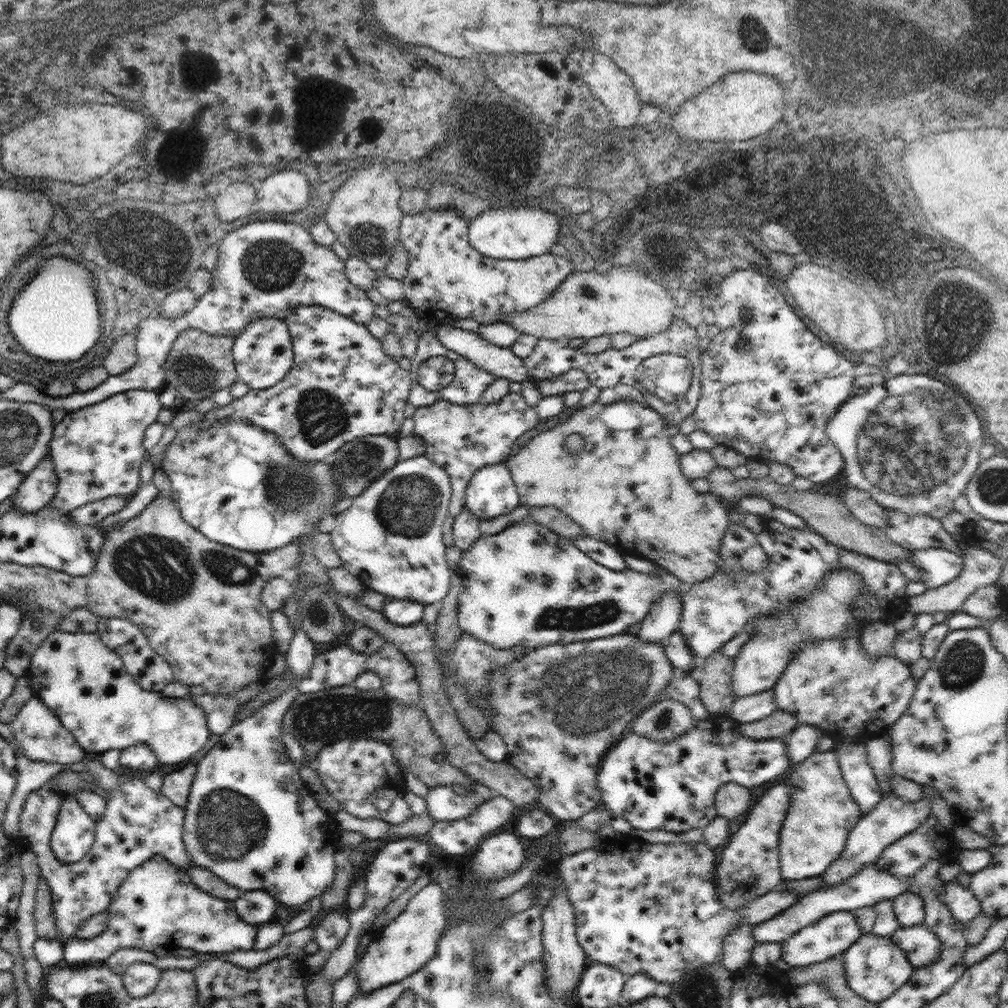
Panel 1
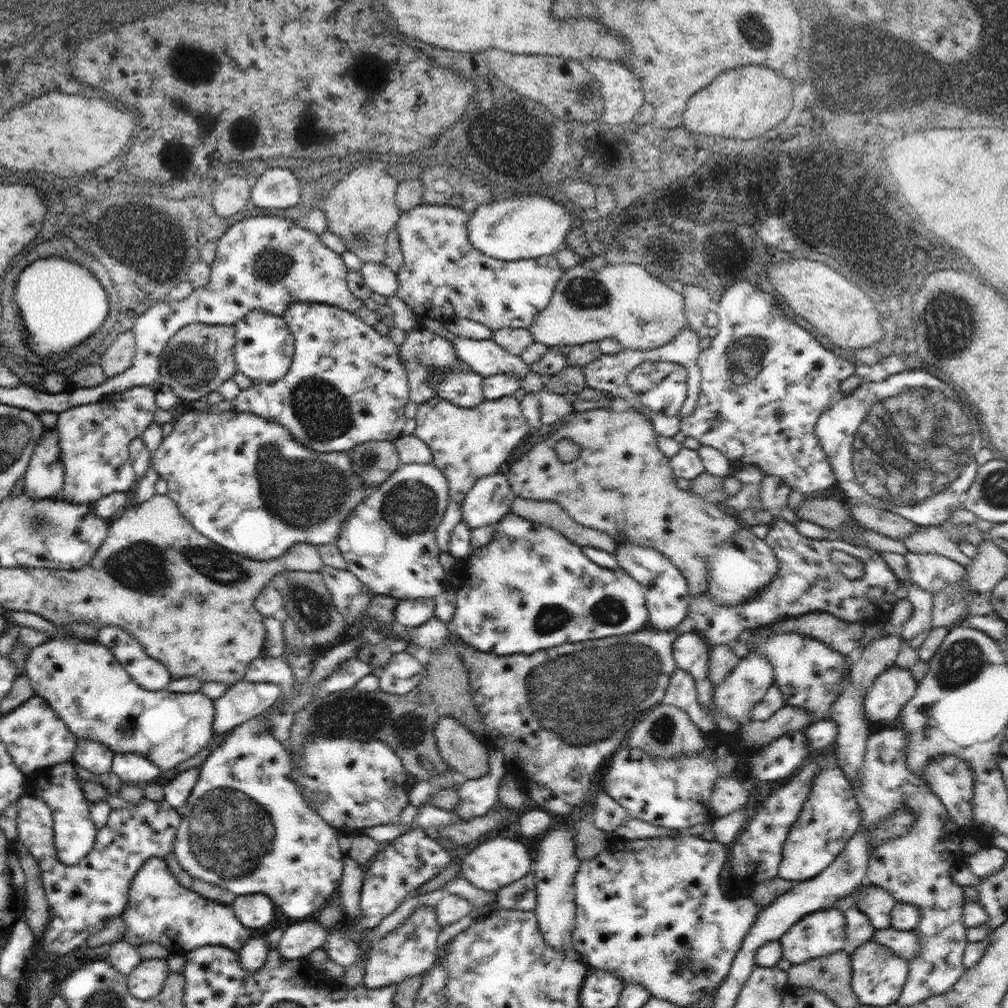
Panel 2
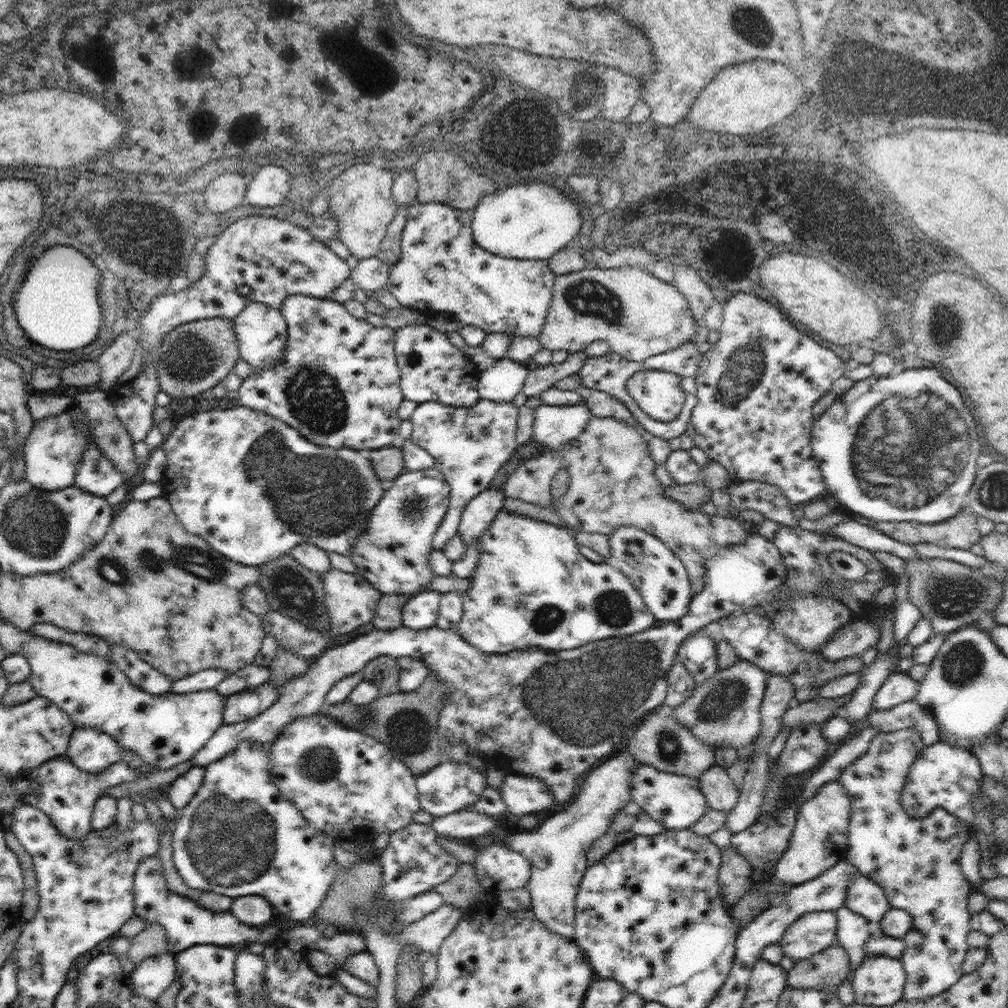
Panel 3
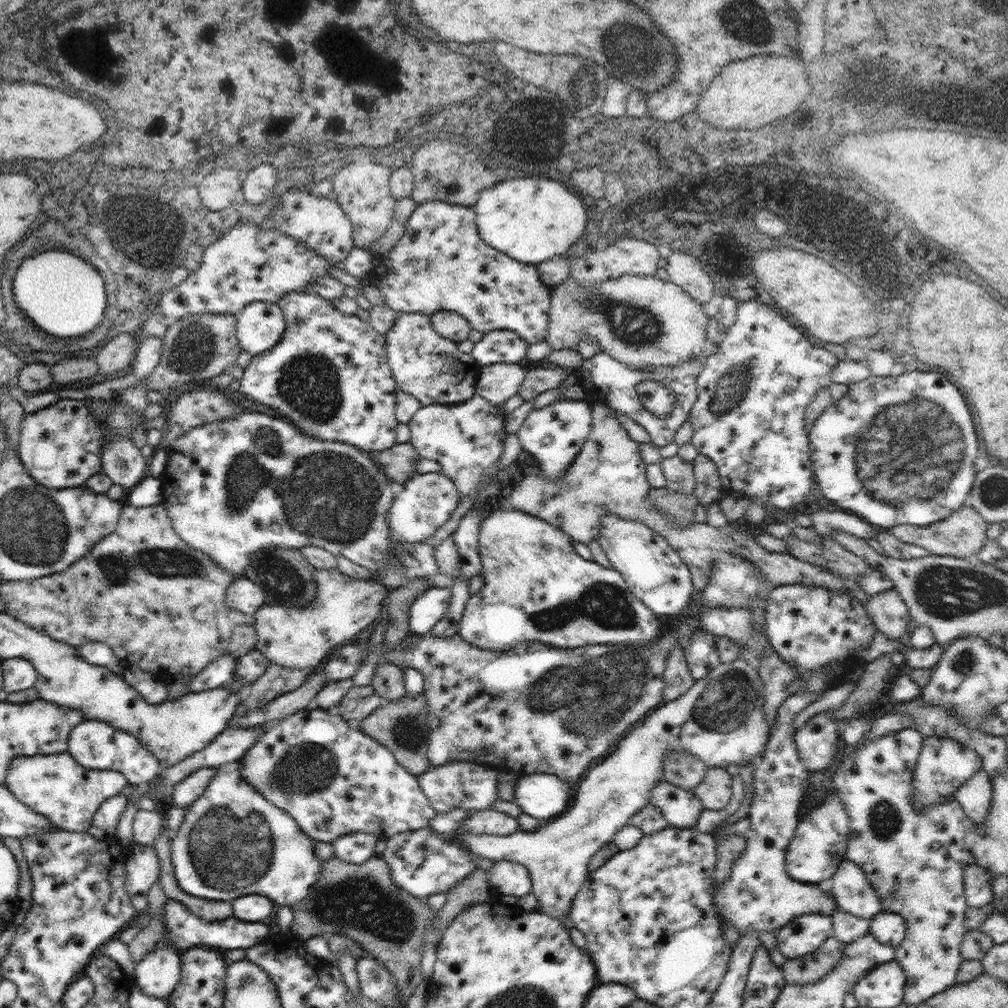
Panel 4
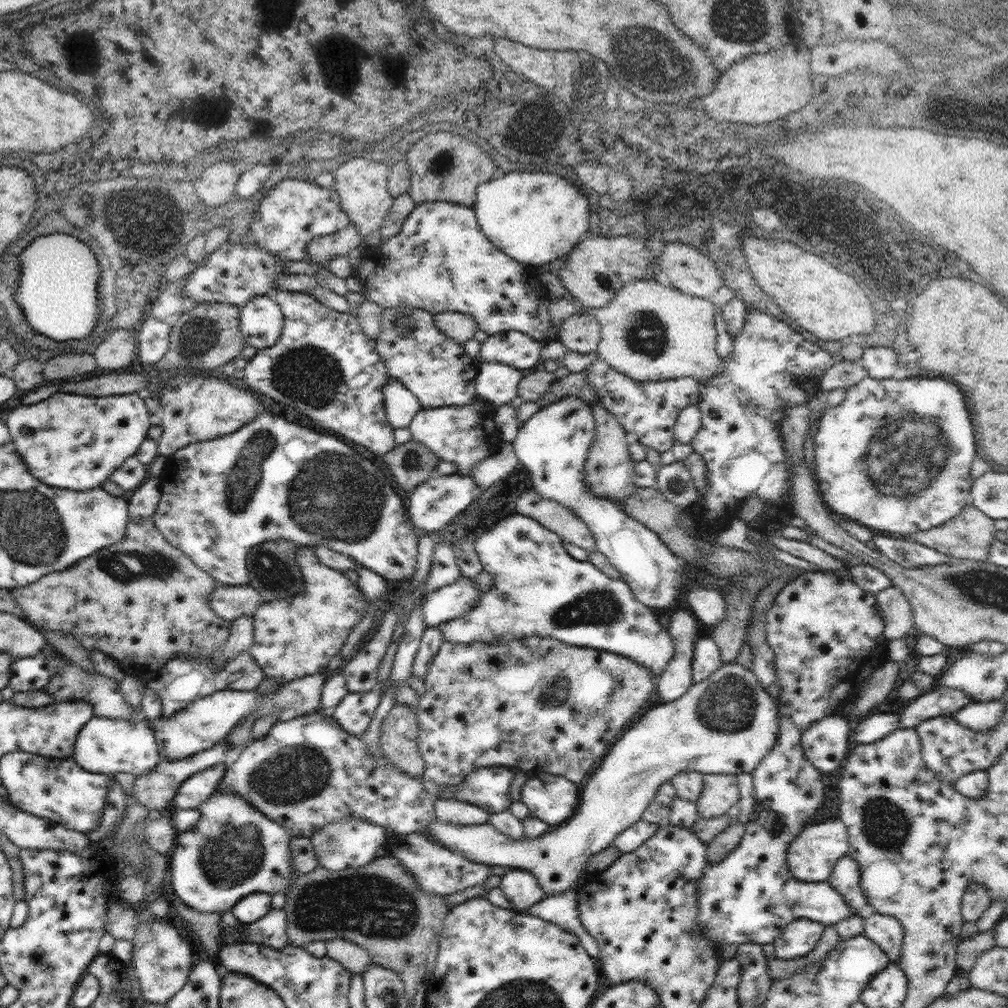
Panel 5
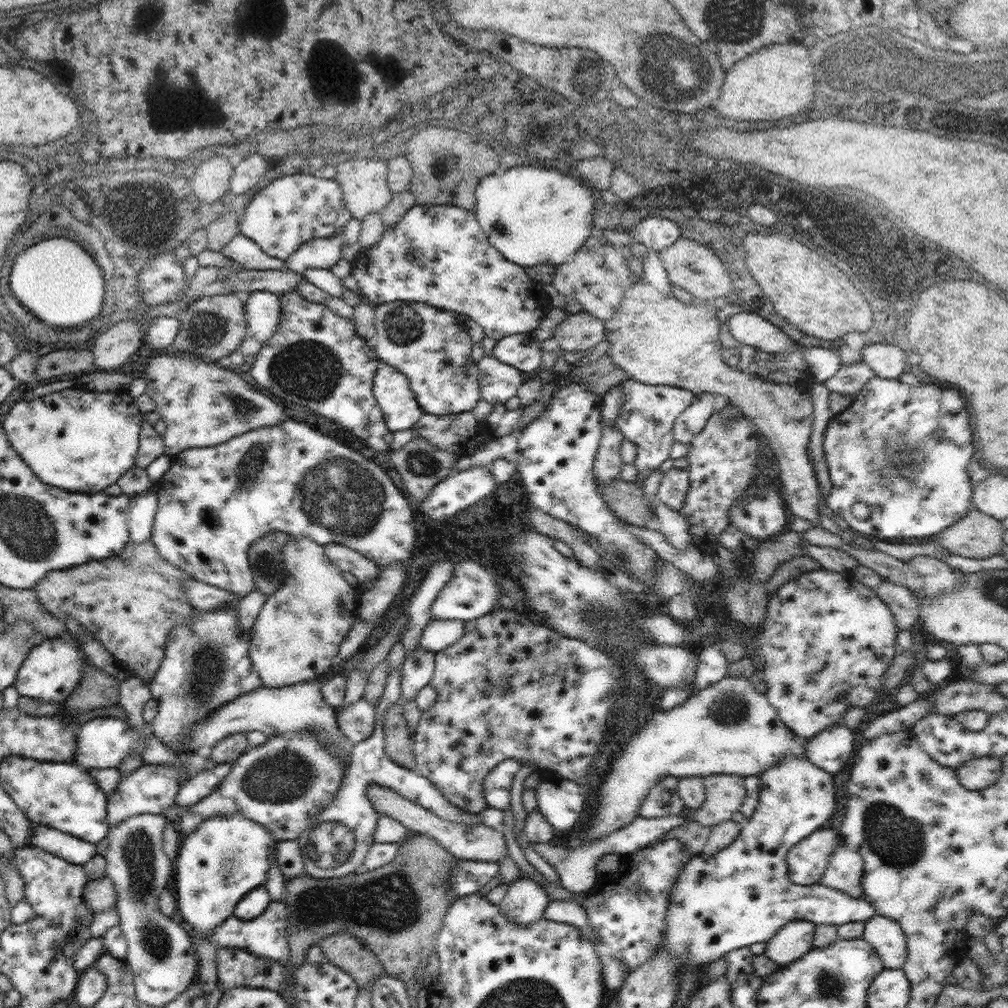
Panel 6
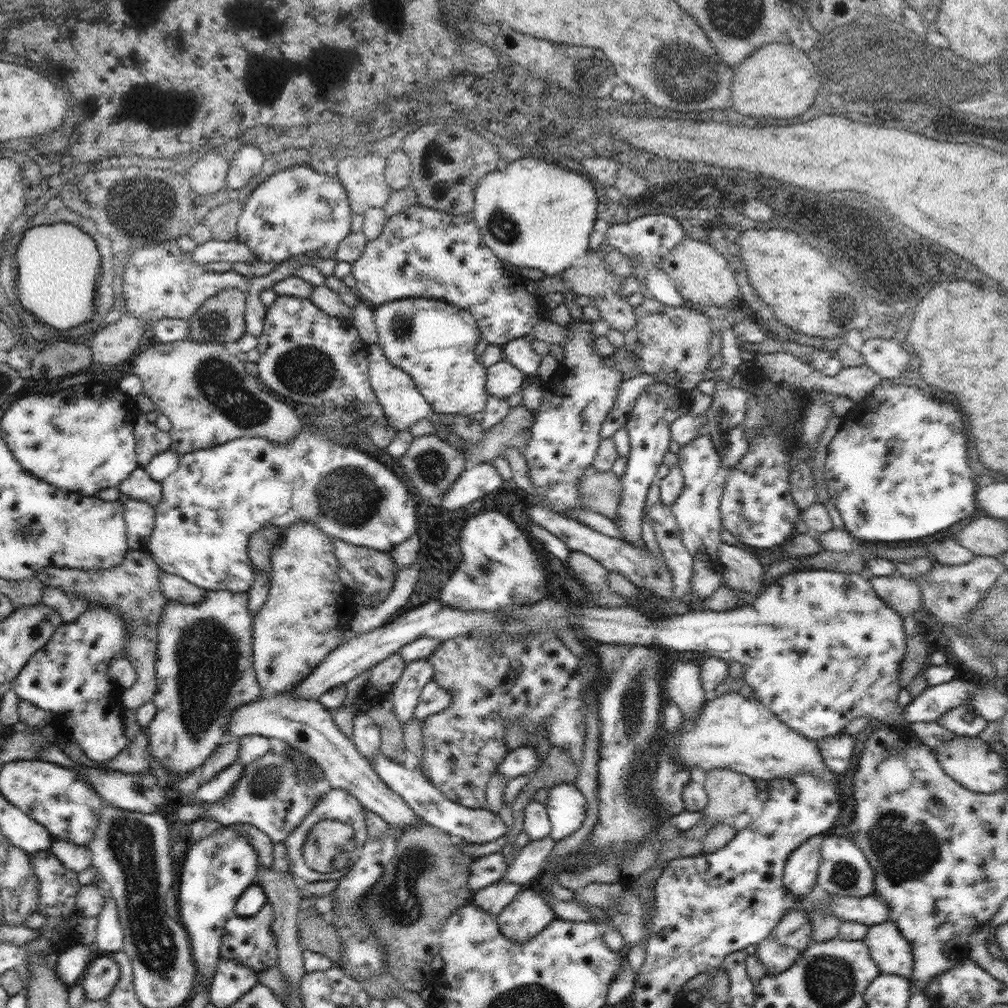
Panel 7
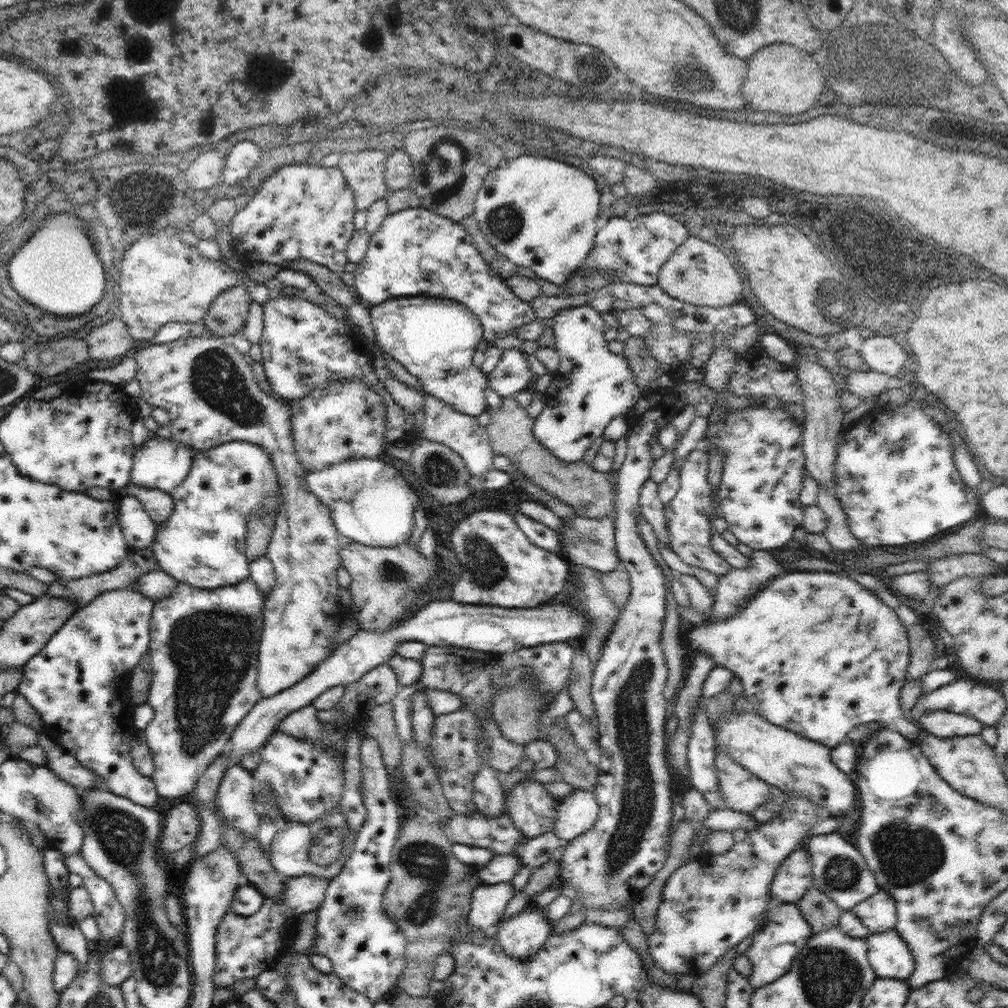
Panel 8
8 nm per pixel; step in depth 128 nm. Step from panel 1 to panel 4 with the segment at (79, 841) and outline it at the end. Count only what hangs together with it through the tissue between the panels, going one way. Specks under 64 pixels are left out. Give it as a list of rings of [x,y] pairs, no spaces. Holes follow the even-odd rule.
[[[68,752],[14,758],[5,780],[8,790],[33,812],[48,818],[58,829],[75,833],[87,831],[104,800],[123,792],[128,783],[121,772],[84,768]]]

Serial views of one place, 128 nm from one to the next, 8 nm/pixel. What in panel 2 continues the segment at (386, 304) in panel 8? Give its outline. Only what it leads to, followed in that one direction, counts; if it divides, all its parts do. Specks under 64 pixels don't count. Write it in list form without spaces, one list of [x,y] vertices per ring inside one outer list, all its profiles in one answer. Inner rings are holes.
[[[422,327],[412,328],[406,334],[406,340],[400,346],[398,354],[400,362],[406,369],[406,375],[408,375],[410,401],[421,404],[438,397],[464,408],[474,408],[485,400],[483,376],[480,376],[456,354],[450,340],[435,334],[432,330]],[[439,367],[441,373],[436,374],[435,371]],[[434,375],[442,377],[437,389],[432,389],[426,384],[429,382],[429,378],[434,377]]]

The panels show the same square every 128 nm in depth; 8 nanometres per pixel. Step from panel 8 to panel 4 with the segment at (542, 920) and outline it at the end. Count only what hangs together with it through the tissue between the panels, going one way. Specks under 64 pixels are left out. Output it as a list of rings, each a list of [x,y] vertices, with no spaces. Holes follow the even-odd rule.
[[[496,861],[488,872],[488,882],[490,887],[498,889],[503,896],[510,894],[520,898],[532,892],[530,872],[517,862]]]

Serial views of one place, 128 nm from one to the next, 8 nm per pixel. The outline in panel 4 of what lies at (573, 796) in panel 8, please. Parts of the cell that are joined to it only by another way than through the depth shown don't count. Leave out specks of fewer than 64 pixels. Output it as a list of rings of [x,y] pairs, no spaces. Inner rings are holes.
[[[534,773],[531,775],[523,775],[516,783],[516,791],[514,791],[514,800],[522,813],[534,816],[534,818],[546,818],[550,820],[565,812],[572,800],[574,787],[566,782],[562,782],[558,776],[552,774]]]

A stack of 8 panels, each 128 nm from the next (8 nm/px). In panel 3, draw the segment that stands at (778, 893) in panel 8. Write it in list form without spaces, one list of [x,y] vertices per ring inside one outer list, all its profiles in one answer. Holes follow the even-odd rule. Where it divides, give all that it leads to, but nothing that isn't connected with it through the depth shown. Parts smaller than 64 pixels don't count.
[[[828,781],[813,794],[810,800],[803,802],[798,811],[796,825],[793,828],[788,848],[782,853],[774,866],[774,880],[789,886],[812,880],[826,872],[828,868],[847,856],[848,830],[851,824],[851,802],[846,787],[838,781]]]

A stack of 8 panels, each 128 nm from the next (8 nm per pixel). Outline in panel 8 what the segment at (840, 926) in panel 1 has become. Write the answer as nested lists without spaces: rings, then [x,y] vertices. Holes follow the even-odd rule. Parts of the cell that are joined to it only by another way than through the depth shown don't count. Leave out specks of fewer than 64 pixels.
[[[774,900],[768,904],[768,918],[760,932],[753,935],[753,942],[745,955],[752,963],[750,984],[754,990],[784,976],[792,966],[808,939],[813,936],[810,924],[796,903]]]

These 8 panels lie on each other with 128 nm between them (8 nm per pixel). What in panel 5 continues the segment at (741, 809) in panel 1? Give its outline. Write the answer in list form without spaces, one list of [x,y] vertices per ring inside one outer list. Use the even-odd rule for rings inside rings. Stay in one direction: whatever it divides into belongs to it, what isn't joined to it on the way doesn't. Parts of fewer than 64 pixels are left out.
[[[703,774],[703,789],[695,802],[701,818],[714,818],[726,814],[739,800],[740,789],[736,775]]]

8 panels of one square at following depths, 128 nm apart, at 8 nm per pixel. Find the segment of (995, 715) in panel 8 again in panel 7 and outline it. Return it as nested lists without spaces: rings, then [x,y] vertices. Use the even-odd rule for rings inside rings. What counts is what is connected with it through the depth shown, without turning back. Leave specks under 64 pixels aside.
[[[962,680],[930,685],[903,709],[903,718],[910,724],[938,721],[948,710],[967,705],[967,698],[974,692],[979,692],[976,684]]]

